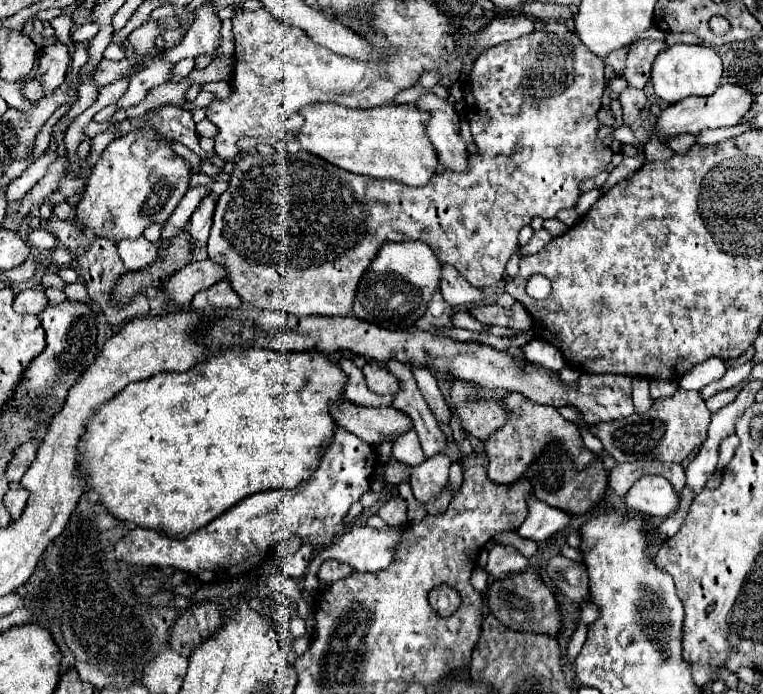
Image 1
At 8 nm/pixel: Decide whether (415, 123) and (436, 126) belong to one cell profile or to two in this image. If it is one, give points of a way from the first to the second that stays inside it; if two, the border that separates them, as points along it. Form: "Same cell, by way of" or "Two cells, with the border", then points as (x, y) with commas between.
Two cells, with the border (414, 104), (415, 107), (419, 108), (419, 111), (428, 113), (428, 121), (425, 125), (426, 134), (435, 148), (438, 162)

